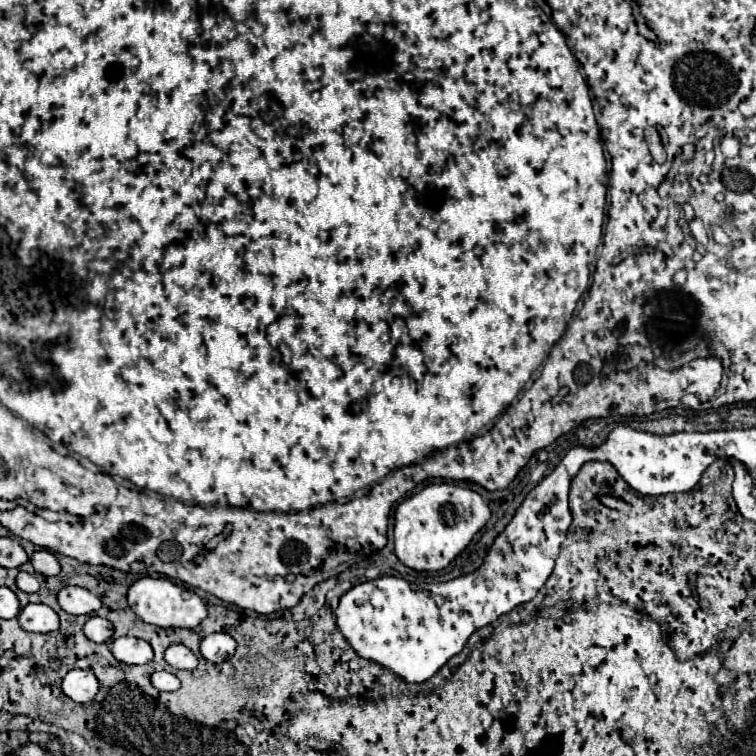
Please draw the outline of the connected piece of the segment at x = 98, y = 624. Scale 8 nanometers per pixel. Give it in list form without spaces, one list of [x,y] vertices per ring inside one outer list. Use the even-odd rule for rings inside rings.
[[[91,616],[85,626],[83,626],[83,632],[89,640],[101,644],[101,642],[107,642],[111,636],[113,636],[113,624],[107,620],[107,618],[99,618],[99,616]]]

